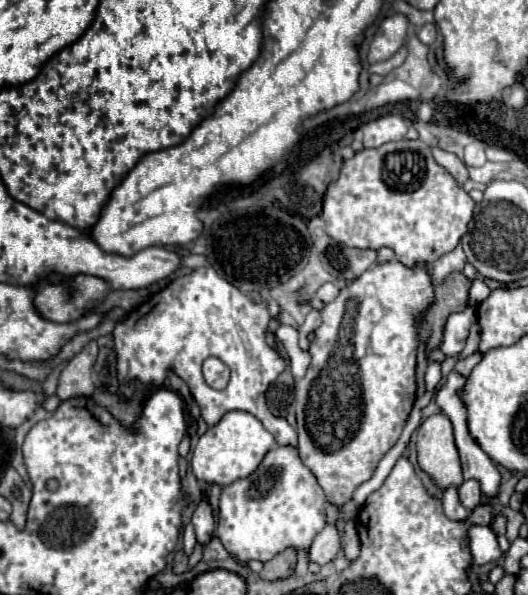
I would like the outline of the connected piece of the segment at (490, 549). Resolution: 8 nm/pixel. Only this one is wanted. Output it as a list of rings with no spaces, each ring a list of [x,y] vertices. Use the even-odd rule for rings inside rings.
[[[472,524],[468,528],[468,538],[470,538],[470,552],[472,552],[472,560],[476,566],[494,562],[500,558],[500,546],[496,540],[496,534],[492,532],[490,526],[480,526],[480,524]]]

